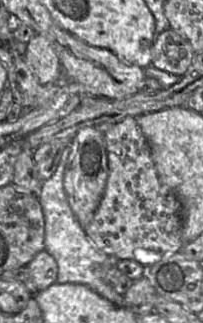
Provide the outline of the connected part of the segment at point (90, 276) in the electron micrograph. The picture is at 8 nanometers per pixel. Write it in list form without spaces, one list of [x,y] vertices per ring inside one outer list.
[[[67,147],[62,153],[56,171],[49,179],[42,183],[41,191],[38,195],[45,222],[44,250],[52,255],[57,262],[57,283],[86,285],[93,291],[100,293],[104,298],[124,306],[124,296],[116,292],[115,289],[101,277],[102,265],[116,264],[119,260],[115,257],[108,256],[92,244],[68,203],[64,190],[64,173],[69,155],[70,148]]]

